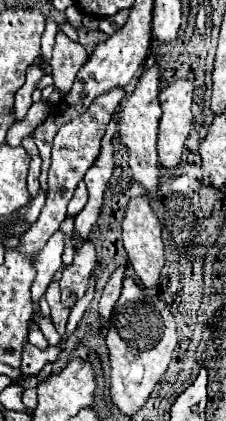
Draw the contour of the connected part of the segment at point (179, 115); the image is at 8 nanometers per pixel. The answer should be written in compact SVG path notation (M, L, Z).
M178 79L160 93L162 117L158 131L158 159L166 169L174 169L180 163L182 147L192 127L192 91L192 81Z

